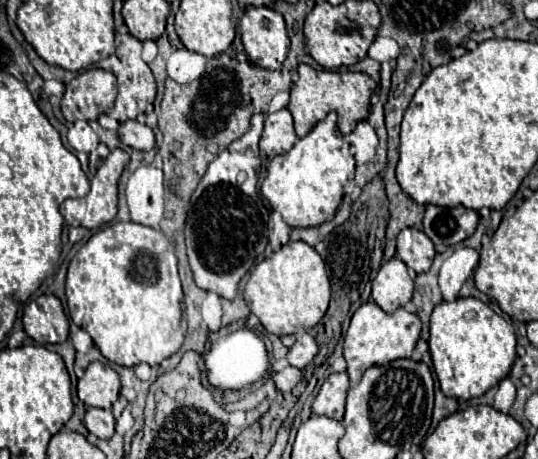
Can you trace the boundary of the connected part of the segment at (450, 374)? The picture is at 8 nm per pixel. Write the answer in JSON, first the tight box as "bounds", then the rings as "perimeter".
{"bounds":[428,297,516,399],"perimeter":[[[474,297],[442,301],[434,307],[430,315],[428,347],[442,393],[456,399],[480,397],[496,387],[504,377],[508,377],[516,359],[514,327]]]}

